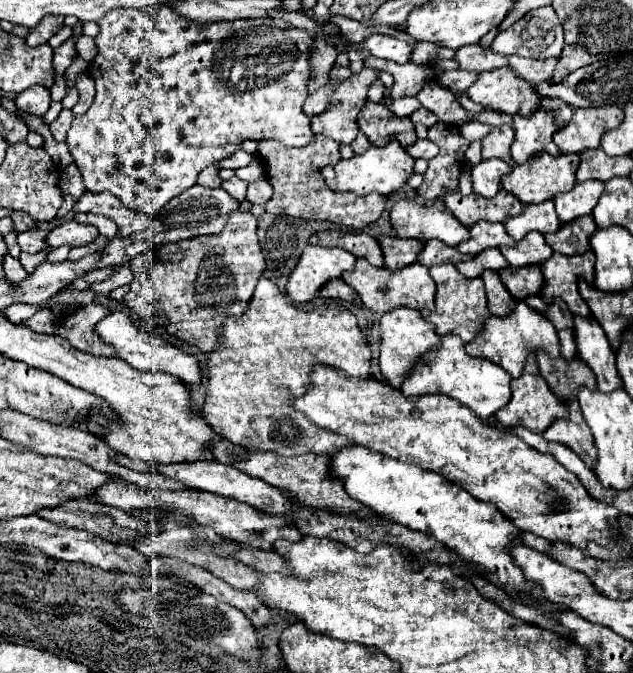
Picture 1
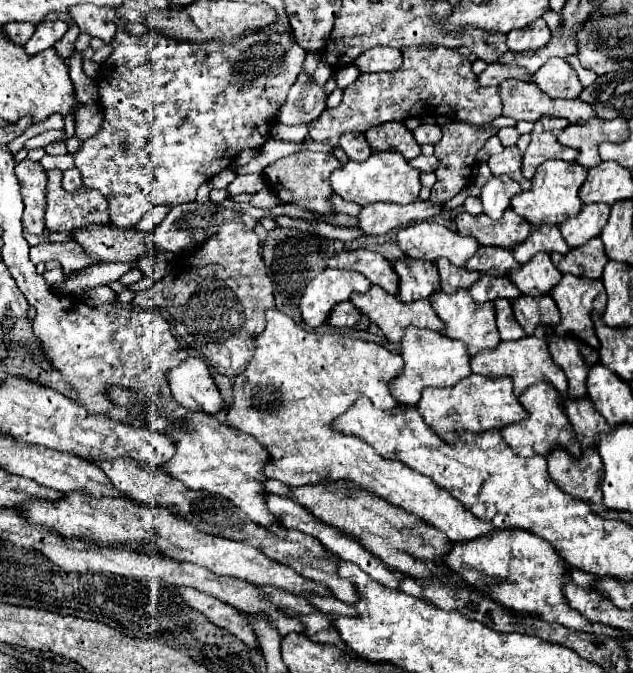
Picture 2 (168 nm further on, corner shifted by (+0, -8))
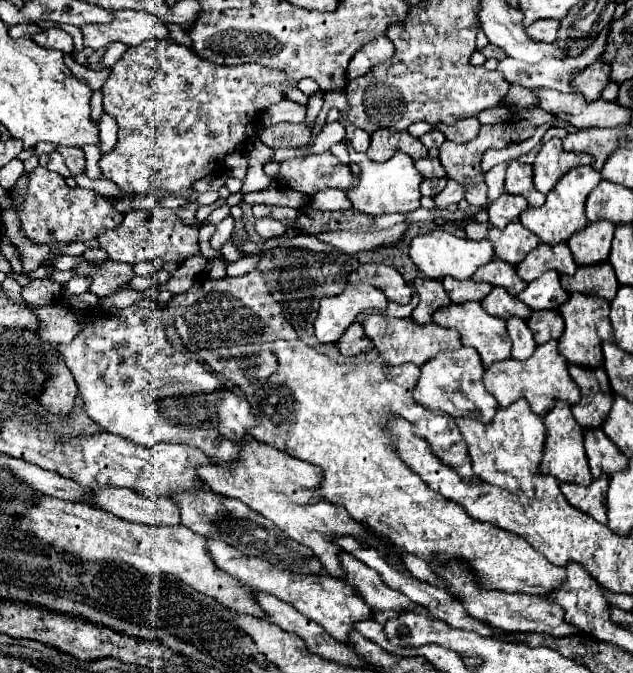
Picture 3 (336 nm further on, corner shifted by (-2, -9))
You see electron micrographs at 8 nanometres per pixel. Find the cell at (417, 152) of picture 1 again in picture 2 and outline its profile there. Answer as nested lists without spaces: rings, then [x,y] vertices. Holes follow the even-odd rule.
[[[418,155],[416,159],[410,161],[412,167],[420,169],[420,171],[436,171],[438,167],[438,159],[436,157],[426,157],[426,155]]]

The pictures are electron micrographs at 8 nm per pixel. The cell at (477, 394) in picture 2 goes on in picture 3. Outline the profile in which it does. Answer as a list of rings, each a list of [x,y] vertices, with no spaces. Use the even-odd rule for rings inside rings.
[[[524,398],[512,402],[508,408],[498,408],[492,422],[484,424],[480,418],[454,418],[462,440],[468,446],[474,474],[498,488],[514,494],[534,494],[534,474],[540,464],[540,448],[544,444],[544,424],[538,414],[532,414]]]

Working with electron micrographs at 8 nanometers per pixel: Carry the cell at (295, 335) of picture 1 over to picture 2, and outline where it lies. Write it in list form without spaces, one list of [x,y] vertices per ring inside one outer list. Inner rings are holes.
[[[268,311],[266,319],[268,319],[268,325],[256,337],[258,347],[256,347],[252,361],[248,363],[242,375],[232,379],[232,389],[234,389],[236,399],[226,413],[226,425],[238,431],[250,433],[256,441],[260,441],[268,449],[272,459],[268,467],[264,469],[264,473],[270,479],[278,479],[286,483],[288,487],[350,481],[350,489],[372,491],[384,501],[402,507],[406,513],[412,513],[424,523],[442,531],[450,543],[474,541],[474,537],[482,537],[482,533],[490,533],[490,529],[496,529],[494,525],[466,511],[448,491],[434,485],[434,481],[430,481],[428,477],[420,475],[414,469],[408,469],[402,463],[380,457],[370,445],[366,445],[366,441],[354,435],[338,433],[338,429],[334,429],[334,419],[342,415],[350,405],[354,405],[358,393],[366,395],[380,409],[394,409],[402,405],[390,393],[390,383],[404,369],[404,361],[398,353],[392,353],[376,343],[360,341],[352,333],[344,333],[344,335],[342,333],[316,333],[316,331],[302,329],[298,323],[294,323],[292,317],[286,317],[280,311]]]

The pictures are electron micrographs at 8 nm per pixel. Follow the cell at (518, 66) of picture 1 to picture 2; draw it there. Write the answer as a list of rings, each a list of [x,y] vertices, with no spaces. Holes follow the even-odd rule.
[[[552,57],[546,61],[536,73],[534,83],[548,93],[550,97],[562,97],[562,99],[576,99],[578,93],[582,93],[582,83],[578,81],[576,71],[570,67],[566,59]]]

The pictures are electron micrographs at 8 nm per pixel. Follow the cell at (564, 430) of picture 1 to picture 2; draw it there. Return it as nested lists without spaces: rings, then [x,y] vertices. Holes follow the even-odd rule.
[[[554,449],[548,457],[548,471],[554,483],[558,483],[560,489],[570,493],[574,499],[584,501],[584,503],[602,503],[602,459],[594,449],[586,449],[578,461],[574,461],[564,449]]]

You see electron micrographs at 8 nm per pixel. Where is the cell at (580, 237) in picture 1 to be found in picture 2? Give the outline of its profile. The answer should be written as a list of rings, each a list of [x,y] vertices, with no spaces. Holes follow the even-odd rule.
[[[600,237],[590,239],[586,245],[570,249],[568,255],[552,253],[552,263],[560,273],[570,273],[586,279],[602,279],[602,269],[608,261]]]

